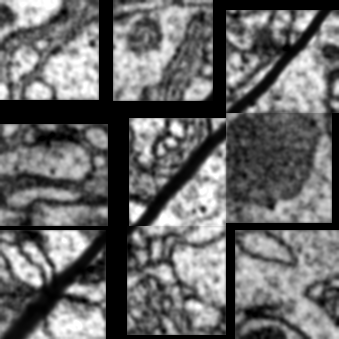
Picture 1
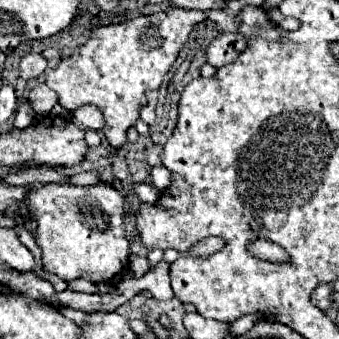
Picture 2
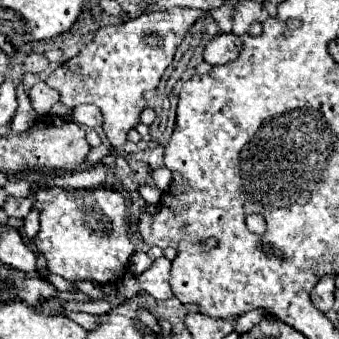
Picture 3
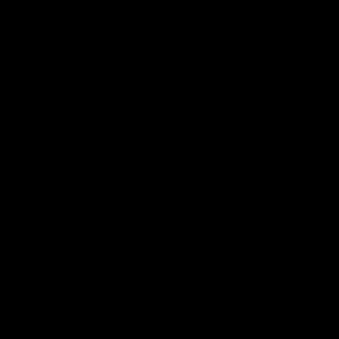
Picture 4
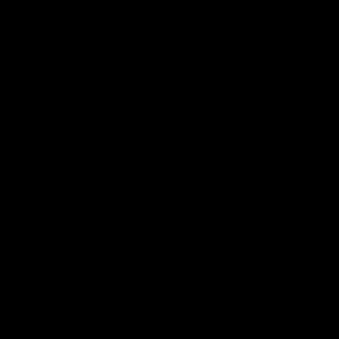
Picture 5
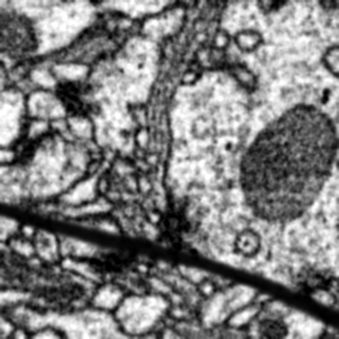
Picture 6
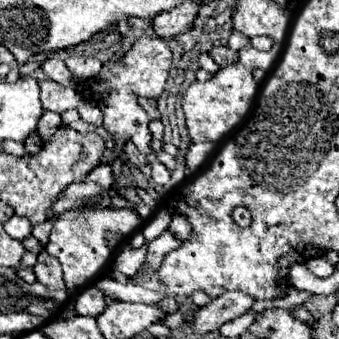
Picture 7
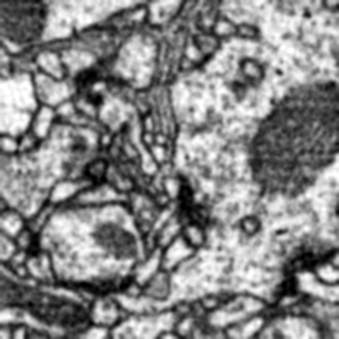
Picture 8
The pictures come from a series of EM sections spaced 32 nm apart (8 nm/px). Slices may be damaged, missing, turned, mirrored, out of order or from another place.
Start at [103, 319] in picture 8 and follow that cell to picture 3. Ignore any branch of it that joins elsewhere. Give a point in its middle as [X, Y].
[90, 323]

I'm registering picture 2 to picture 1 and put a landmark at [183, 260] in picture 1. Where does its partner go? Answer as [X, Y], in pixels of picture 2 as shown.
[183, 275]

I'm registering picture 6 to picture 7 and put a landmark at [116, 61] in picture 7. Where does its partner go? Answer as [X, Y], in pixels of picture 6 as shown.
[106, 65]

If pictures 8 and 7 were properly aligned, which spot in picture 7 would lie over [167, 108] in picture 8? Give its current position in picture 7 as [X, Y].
[179, 118]

